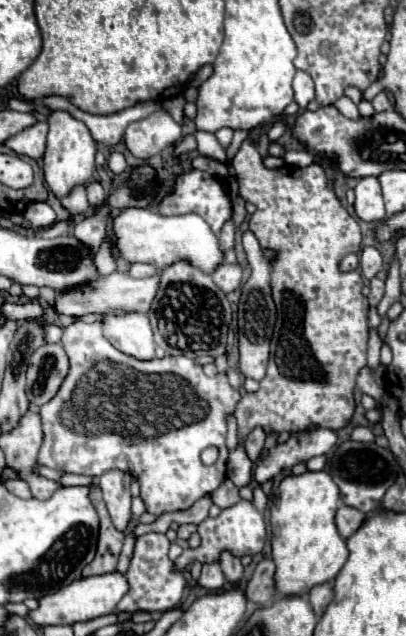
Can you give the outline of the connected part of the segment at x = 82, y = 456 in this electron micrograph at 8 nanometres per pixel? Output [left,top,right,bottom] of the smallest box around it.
[38,322,240,516]

